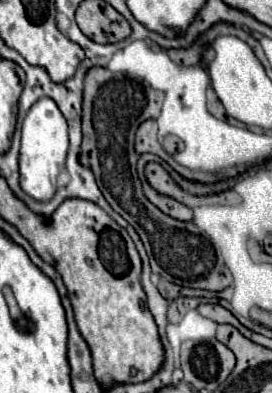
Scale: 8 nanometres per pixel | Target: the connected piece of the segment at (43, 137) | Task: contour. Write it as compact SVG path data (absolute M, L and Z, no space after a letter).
M48 97L38 99L22 125L22 149L20 149L20 187L22 191L40 201L46 203L54 197L56 187L56 179L60 175L60 171L64 169L64 161L66 161L66 151L68 151L68 125L66 119L62 117L60 109L56 107L56 103Z

